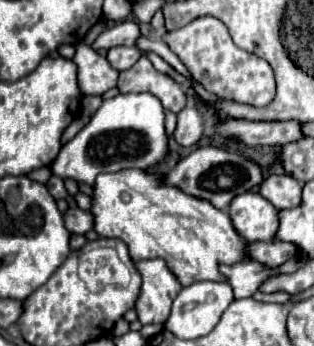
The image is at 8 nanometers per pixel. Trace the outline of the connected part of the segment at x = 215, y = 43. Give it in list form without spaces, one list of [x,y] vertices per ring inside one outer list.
[[[197,18],[183,28],[165,32],[163,42],[179,56],[193,80],[197,80],[207,92],[249,106],[267,106],[275,98],[275,78],[271,66],[263,58],[237,48],[227,26],[219,18]]]

